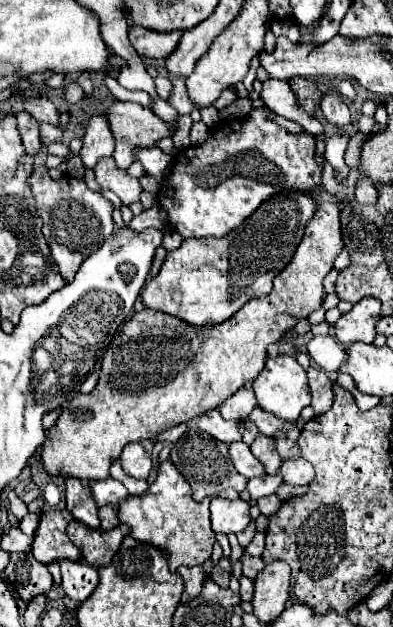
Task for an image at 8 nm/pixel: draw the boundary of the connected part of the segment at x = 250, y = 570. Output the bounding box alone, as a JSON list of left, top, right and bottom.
[242,551,264,579]

